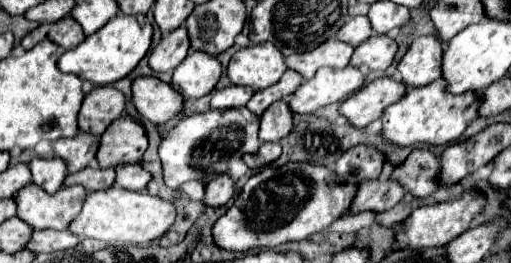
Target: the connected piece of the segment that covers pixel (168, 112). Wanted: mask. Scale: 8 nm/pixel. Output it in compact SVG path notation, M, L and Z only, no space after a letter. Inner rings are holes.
M137 77L131 83L131 101L137 113L155 125L183 111L183 97L157 77Z

